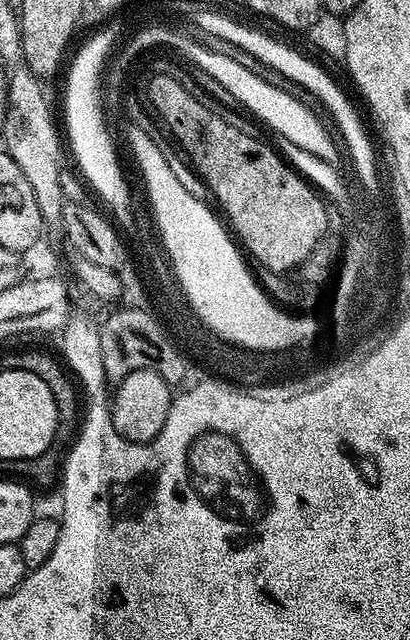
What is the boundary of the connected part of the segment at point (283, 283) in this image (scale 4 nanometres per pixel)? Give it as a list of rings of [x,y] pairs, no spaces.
[[[330,201],[324,202],[324,213],[326,213],[326,231],[318,241],[310,245],[306,254],[294,261],[294,271],[292,265],[283,269],[274,269],[273,266],[264,265],[262,275],[256,279],[250,279],[252,285],[266,281],[268,285],[268,299],[274,303],[274,306],[284,311],[284,315],[290,318],[308,319],[317,314],[318,300],[322,297],[322,292],[327,289],[332,281],[332,274],[340,261],[340,250],[343,243],[336,243],[336,239],[343,239],[343,226],[336,220],[335,210],[332,208]]]

